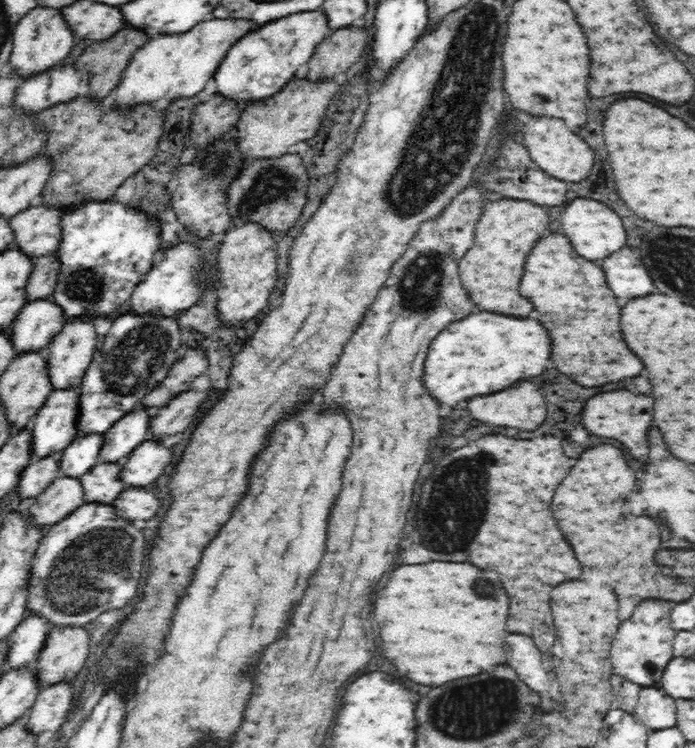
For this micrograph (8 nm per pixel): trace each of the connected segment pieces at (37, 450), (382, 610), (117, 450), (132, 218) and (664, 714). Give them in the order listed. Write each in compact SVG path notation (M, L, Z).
M79 387L66 388L66 390L52 390L48 400L36 413L30 425L31 436L34 437L32 444L32 458L46 458L52 454L63 451L76 437L78 432L77 418L79 415Z
M430 562L418 566L400 566L390 572L390 578L382 590L376 592L372 620L380 628L382 648L392 660L398 672L406 678L426 684L440 686L444 682L474 676L480 672L492 672L498 664L506 662L504 620L508 618L508 594L502 588L498 574L480 570L472 564L452 562Z
M136 407L103 434L99 462L121 462L139 444L151 440L148 408Z
M112 196L104 201L82 201L63 214L62 224L63 239L56 252L60 272L51 297L62 305L65 323L82 316L114 314L153 266L154 254L161 247L160 220Z
M644 687L640 702L632 713L650 731L677 726L675 699L666 694L664 688Z

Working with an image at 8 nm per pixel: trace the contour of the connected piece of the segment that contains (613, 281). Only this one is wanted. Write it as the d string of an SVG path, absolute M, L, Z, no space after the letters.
M622 248L620 252L608 256L608 260L602 260L602 264L614 296L630 300L646 294L658 294L648 270L642 266L632 250Z

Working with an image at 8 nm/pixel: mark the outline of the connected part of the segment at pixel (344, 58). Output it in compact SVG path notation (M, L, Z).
M362 27L338 28L318 43L302 72L310 79L342 75L360 60L368 40Z

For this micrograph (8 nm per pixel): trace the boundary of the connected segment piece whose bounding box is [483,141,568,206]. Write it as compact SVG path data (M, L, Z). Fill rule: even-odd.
M516 141L516 144L507 143L501 148L498 166L494 168L495 171L491 168L483 176L483 180L486 187L496 194L495 198L504 196L504 198L514 198L514 200L530 200L533 204L544 204L544 206L558 206L564 202L564 196L568 190L567 181L542 172L539 165L529 156L528 149L519 141Z

